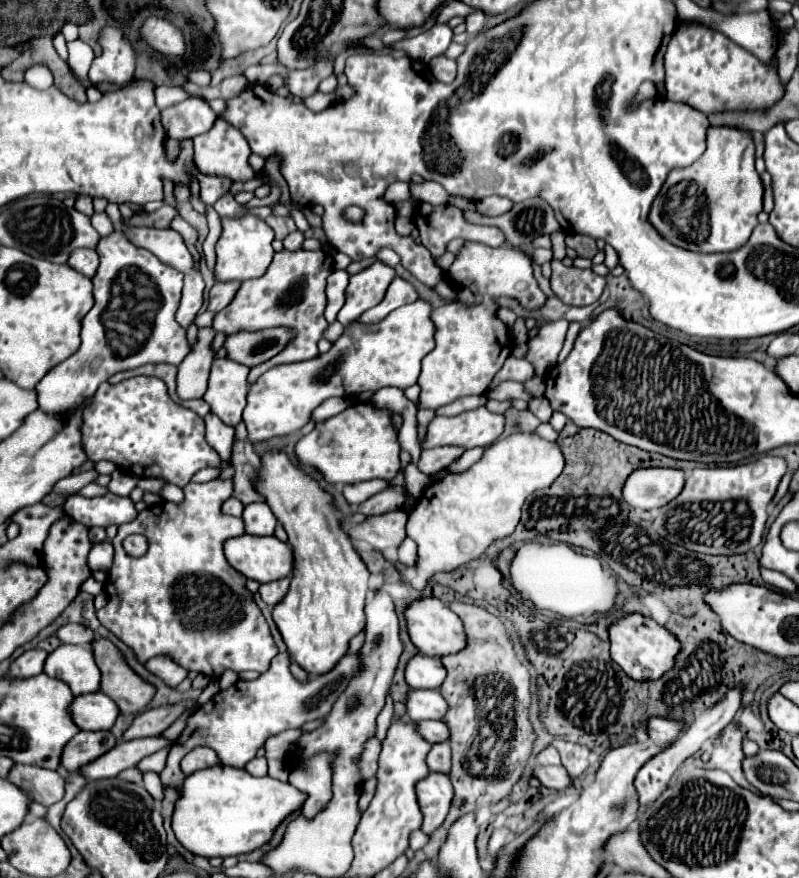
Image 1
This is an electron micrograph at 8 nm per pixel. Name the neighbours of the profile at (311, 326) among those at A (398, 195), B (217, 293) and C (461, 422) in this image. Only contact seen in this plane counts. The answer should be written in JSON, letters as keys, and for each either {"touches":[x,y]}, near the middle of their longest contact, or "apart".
{"A":"apart","B":{"touches":[230,301]},"C":"apart"}

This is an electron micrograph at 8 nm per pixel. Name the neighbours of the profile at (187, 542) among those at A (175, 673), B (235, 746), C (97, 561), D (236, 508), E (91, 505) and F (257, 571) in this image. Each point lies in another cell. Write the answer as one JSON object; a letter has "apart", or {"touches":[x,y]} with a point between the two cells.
{"A":{"touches":[172,658]},"B":{"touches":[269,664]},"C":{"touches":[114,556]},"D":{"touches":[226,513]},"E":{"touches":[129,521]},"F":{"touches":[227,558]}}

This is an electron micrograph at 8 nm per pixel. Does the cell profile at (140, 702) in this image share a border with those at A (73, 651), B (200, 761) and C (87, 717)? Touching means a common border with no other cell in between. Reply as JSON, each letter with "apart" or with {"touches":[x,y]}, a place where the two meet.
{"A":{"touches":[97,666]},"B":"apart","C":{"touches":[112,700]}}

